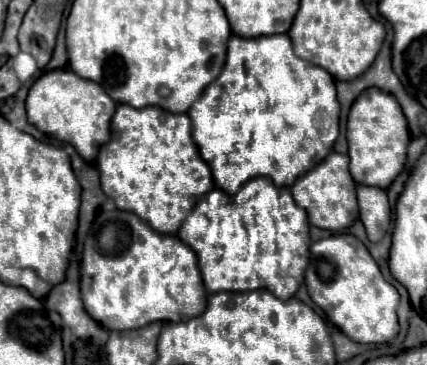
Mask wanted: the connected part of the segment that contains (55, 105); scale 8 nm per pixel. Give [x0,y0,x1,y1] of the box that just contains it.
[27,70,117,162]

